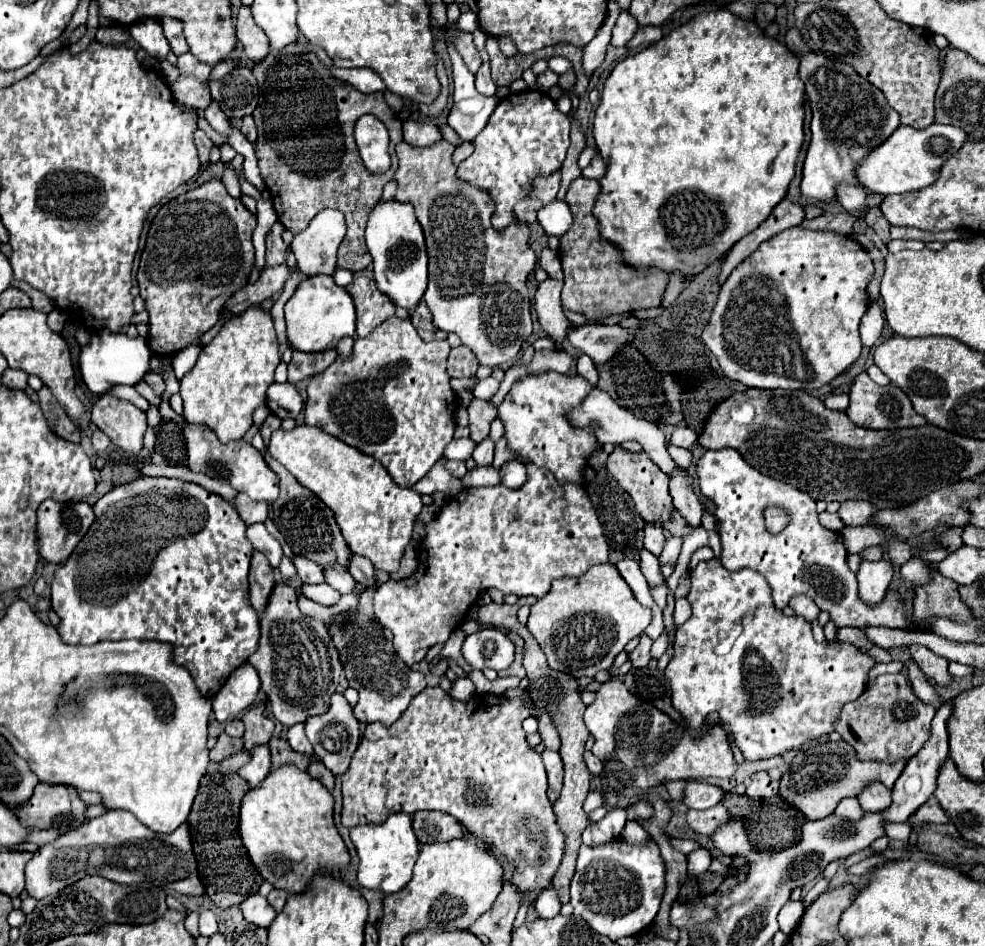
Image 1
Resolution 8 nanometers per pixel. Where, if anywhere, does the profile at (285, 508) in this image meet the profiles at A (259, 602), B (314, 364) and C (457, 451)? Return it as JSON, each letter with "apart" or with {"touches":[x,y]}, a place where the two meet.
{"A":"apart","B":"apart","C":"apart"}

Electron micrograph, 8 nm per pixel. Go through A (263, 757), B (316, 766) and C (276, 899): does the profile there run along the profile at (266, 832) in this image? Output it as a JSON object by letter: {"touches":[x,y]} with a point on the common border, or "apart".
{"A":{"touches":[261,780]},"B":{"touches":[317,779]},"C":{"touches":[281,888]}}

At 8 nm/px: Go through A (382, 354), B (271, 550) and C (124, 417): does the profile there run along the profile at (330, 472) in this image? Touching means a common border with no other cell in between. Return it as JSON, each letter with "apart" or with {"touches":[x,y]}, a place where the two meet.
{"A":{"touches":[360,452]},"B":"apart","C":"apart"}

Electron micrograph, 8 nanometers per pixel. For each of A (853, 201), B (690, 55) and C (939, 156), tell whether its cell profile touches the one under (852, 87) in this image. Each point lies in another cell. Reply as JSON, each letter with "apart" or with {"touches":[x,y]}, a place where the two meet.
{"A":{"touches":[843,183]},"B":{"touches":[800,78]},"C":{"touches":[868,153]}}

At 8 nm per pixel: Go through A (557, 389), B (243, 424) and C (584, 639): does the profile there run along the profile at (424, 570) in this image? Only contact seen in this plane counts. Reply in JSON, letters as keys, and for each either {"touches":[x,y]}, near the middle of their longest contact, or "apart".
{"A":{"touches":[551,472]},"B":"apart","C":{"touches":[572,576]}}

